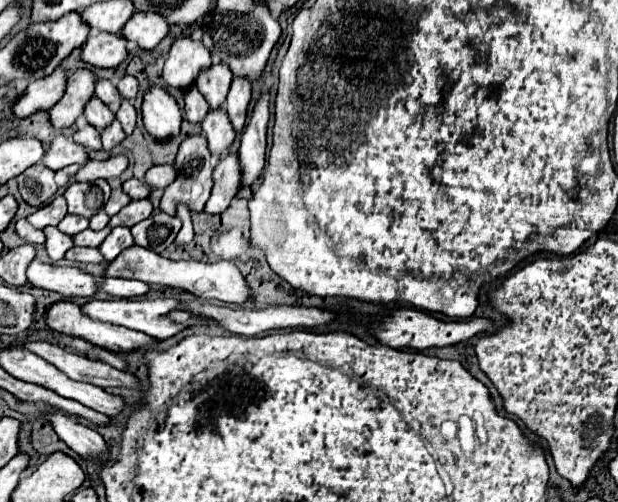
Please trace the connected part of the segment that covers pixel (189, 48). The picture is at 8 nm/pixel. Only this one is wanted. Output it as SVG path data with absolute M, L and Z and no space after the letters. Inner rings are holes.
M177 37L167 55L163 79L171 87L187 89L193 85L199 71L207 69L207 65L211 65L211 55L201 41L193 41L191 37Z

